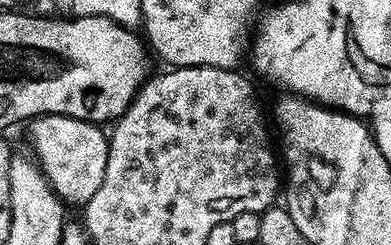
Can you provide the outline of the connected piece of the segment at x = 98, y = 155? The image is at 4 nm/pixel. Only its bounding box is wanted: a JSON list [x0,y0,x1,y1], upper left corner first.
[30,114,108,208]

